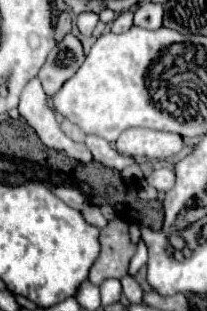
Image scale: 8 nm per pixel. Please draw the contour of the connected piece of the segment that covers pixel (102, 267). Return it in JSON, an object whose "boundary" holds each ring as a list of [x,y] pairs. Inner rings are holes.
{"boundary":[[[119,216],[109,222],[107,228],[101,230],[101,254],[95,260],[89,280],[93,284],[101,284],[107,278],[121,280],[127,274],[129,262],[137,250],[137,244],[129,238],[129,224]]]}

